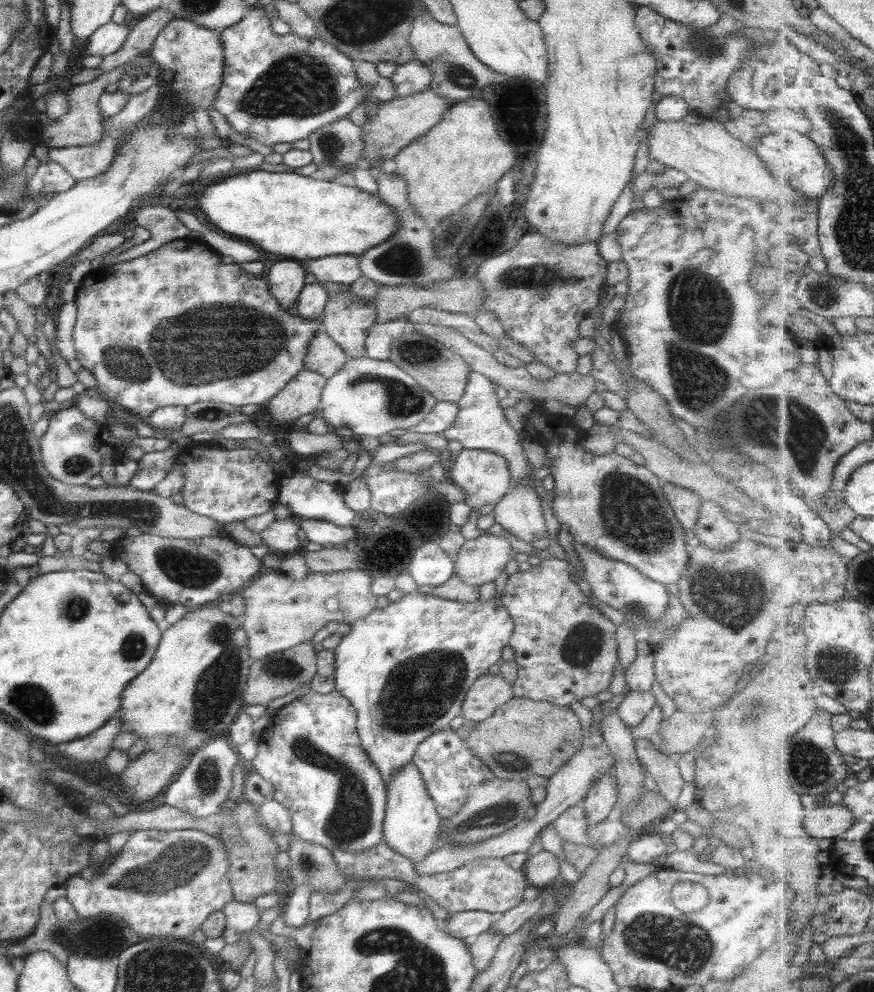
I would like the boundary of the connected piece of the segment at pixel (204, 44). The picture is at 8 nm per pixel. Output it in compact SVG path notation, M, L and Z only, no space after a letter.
M172 20L159 30L151 43L146 55L159 71L167 70L173 74L171 90L177 93L179 99L195 107L189 116L195 121L195 130L198 138L215 138L215 132L205 108L213 106L215 92L219 90L222 79L222 48L219 33L209 31L193 22L185 20Z

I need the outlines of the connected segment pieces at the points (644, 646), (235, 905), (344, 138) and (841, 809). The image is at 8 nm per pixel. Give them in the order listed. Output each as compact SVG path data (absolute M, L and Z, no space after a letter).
M646 641L636 642L636 657L625 668L624 680L629 691L645 692L653 684L653 650Z
M231 899L221 912L224 916L224 929L229 935L253 930L261 915L253 903L239 902L235 899Z
M347 117L338 118L315 129L307 136L312 162L317 164L315 178L333 181L339 173L347 173L343 164L356 164L362 151L362 128Z
M843 804L810 808L804 820L805 830L816 840L834 839L854 823L854 814Z

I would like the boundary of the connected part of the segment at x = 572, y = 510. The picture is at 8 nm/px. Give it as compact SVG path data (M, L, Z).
M545 446L545 458L551 460L549 474L553 478L551 510L572 540L588 546L609 560L632 566L644 578L665 585L676 584L687 564L684 528L675 520L660 489L660 480L651 475L645 466L634 465L629 458L611 453L595 456L585 453L580 446Z

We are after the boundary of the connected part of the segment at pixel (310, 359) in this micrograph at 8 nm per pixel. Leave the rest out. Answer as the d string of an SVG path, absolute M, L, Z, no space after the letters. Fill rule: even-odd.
M318 326L318 330L308 344L302 369L315 371L329 378L341 368L347 356Z

